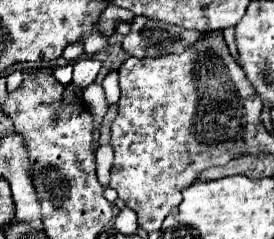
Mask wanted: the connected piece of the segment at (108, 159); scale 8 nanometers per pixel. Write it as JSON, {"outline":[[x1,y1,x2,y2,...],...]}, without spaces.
{"outline":[[110,144,100,146,96,150,96,166,98,166,98,180,102,186,108,186,110,180,110,168,112,168,112,160,114,160,114,150]]}

